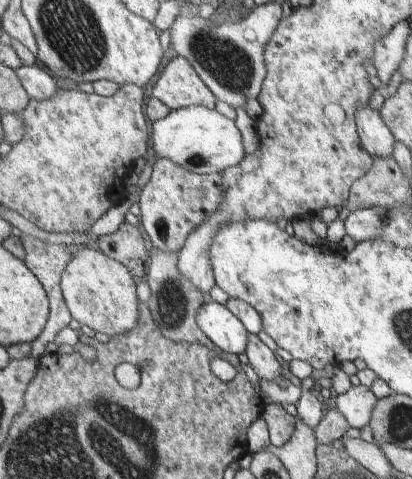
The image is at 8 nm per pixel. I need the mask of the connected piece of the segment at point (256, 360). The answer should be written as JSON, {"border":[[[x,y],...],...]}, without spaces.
{"border":[[[249,333],[246,356],[259,378],[272,380],[281,387],[288,384],[281,376],[280,358],[256,333]]]}

